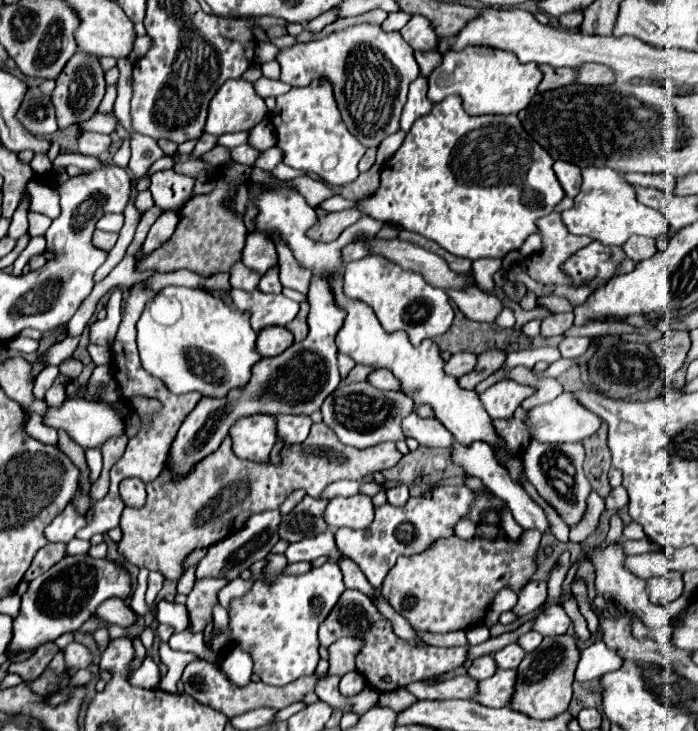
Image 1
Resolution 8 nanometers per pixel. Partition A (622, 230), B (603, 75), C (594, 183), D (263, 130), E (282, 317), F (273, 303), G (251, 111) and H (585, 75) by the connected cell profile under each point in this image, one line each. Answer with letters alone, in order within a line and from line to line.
A C
B H
D
E F
G

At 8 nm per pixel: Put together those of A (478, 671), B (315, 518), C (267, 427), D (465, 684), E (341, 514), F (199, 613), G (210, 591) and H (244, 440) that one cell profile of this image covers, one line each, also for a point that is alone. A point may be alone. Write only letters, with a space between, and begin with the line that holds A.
A
B
C H
D
E
F G

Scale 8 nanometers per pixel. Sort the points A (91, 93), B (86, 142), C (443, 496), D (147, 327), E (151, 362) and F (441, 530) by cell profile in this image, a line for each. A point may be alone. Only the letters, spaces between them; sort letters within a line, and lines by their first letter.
A
B
C F
D E

